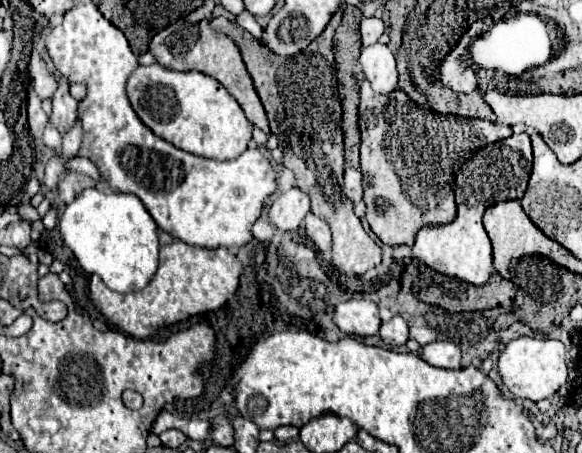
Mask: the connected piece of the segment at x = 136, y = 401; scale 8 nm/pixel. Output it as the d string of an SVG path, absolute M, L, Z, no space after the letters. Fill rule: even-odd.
M124 391L122 393L122 401L130 409L140 409L142 407L142 395L136 393L136 391Z

